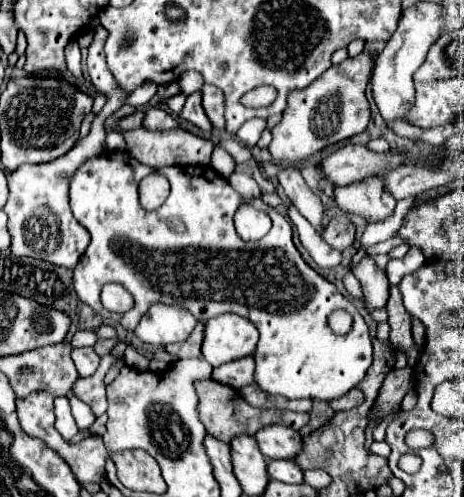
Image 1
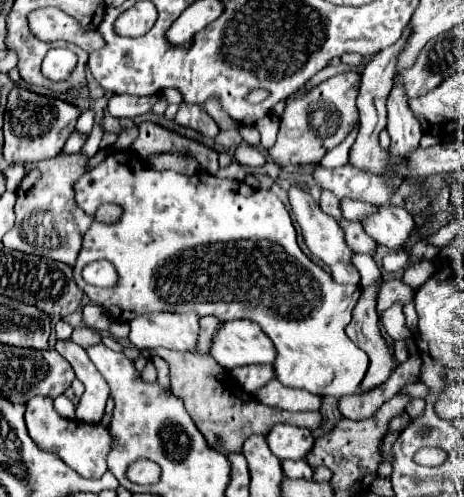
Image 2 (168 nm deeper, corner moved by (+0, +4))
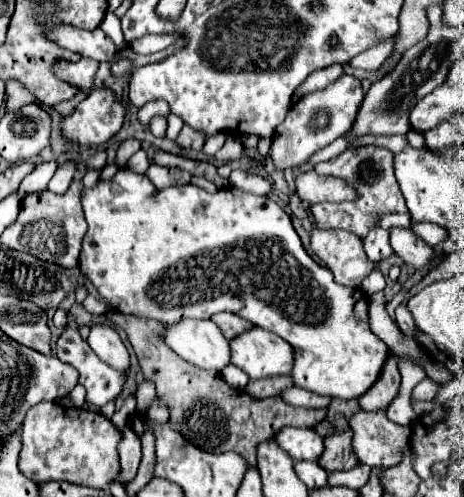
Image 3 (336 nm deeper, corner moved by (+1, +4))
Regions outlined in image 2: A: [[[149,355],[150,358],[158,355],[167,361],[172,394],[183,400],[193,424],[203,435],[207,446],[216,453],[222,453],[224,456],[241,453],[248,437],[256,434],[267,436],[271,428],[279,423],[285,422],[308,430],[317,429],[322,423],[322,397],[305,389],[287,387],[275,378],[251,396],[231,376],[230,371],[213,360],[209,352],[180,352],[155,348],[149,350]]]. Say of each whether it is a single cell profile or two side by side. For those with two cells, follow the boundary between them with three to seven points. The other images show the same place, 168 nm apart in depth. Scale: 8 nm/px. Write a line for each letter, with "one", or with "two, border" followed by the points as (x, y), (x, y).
A: two, border (253, 396), (264, 404), (285, 410), (312, 410), (319, 412)

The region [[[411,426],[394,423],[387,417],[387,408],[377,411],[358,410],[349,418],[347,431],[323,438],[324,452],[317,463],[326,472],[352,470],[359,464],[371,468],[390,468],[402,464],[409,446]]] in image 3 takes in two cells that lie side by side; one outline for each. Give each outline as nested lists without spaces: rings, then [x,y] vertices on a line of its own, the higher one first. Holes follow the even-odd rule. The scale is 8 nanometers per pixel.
[[[387,408],[377,411],[358,410],[349,418],[349,428],[352,431],[352,448],[359,464],[371,468],[390,468],[402,464],[406,446],[409,446],[411,426],[394,423],[387,417]]]
[[[350,428],[323,438],[324,452],[317,460],[318,465],[326,472],[355,469],[359,462],[352,448],[352,439]]]

